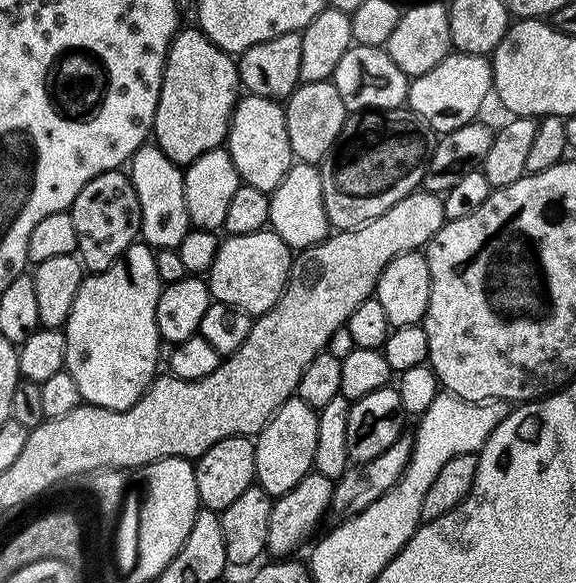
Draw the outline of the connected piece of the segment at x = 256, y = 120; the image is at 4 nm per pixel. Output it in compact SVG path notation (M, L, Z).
M243 94L234 106L230 118L230 131L224 144L230 152L232 161L238 170L238 178L243 184L269 193L284 181L288 169L295 162L288 141L286 108L277 99L265 99L259 95Z

